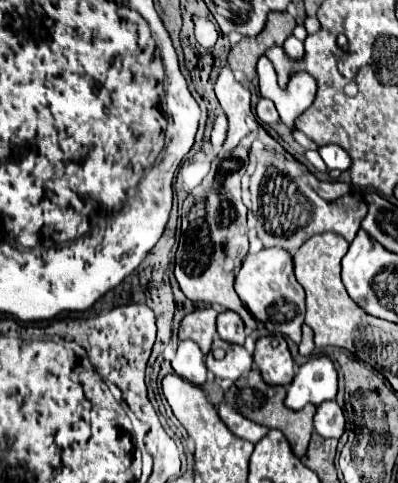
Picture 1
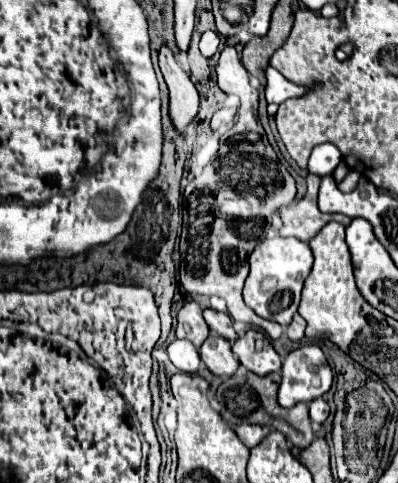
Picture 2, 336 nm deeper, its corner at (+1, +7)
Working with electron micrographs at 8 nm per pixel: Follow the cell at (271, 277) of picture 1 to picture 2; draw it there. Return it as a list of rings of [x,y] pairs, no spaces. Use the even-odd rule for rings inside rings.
[[[268,238],[262,240],[250,254],[250,274],[244,284],[244,302],[262,318],[282,326],[290,324],[298,310],[304,280],[312,270],[312,250],[298,238]]]

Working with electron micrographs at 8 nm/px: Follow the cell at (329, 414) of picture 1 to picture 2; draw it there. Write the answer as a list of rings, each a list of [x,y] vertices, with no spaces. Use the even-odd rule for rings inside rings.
[[[324,398],[312,400],[308,404],[308,408],[310,408],[310,420],[312,422],[324,422],[328,418],[328,414],[330,414],[330,408],[328,408],[328,404],[326,404]]]

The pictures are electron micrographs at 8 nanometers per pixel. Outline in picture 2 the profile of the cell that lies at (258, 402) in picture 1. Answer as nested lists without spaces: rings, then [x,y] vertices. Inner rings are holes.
[[[246,372],[244,376],[230,376],[228,380],[224,380],[218,386],[216,398],[222,406],[220,416],[228,422],[228,424],[262,424],[262,426],[270,426],[278,432],[282,432],[286,436],[286,440],[290,444],[294,444],[296,448],[306,448],[310,446],[314,434],[312,434],[312,426],[310,426],[310,418],[308,418],[308,406],[306,404],[296,404],[294,408],[282,408],[276,400],[276,390],[280,386],[280,374],[268,374],[268,376],[254,376],[252,372]]]

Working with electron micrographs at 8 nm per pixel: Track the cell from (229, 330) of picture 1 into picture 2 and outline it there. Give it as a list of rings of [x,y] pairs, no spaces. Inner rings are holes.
[[[212,308],[204,310],[204,320],[210,326],[210,330],[214,330],[218,336],[234,342],[238,338],[236,330],[232,328],[232,318],[226,312],[216,312]]]

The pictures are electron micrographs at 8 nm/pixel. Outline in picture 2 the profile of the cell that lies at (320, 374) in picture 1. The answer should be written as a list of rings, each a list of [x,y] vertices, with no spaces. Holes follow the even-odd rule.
[[[300,346],[292,350],[282,364],[278,404],[282,408],[292,408],[298,402],[308,404],[330,390],[332,378],[332,368],[320,346]]]

